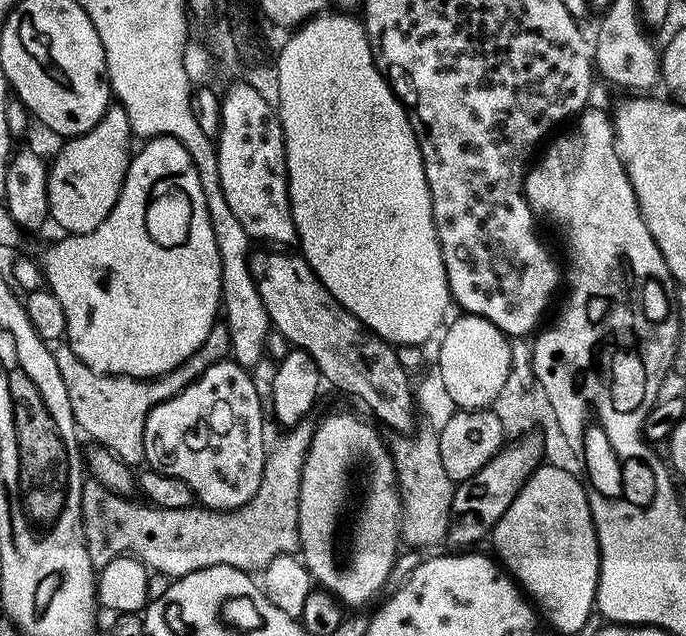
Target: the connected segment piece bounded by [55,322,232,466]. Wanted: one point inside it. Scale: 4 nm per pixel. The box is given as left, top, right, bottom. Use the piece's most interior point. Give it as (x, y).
(114, 410)

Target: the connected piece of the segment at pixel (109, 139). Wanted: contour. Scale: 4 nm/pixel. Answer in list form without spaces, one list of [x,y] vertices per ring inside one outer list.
[[[119,106],[109,108],[104,121],[90,130],[90,134],[77,136],[65,143],[68,145],[57,154],[56,161],[51,161],[48,173],[48,211],[53,225],[56,223],[73,236],[85,236],[98,230],[98,226],[110,218],[132,164],[132,143],[130,118]]]

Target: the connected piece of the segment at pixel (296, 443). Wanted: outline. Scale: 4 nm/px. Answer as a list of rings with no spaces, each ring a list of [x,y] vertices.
[[[305,422],[297,428],[285,431],[284,437],[269,451],[268,461],[264,467],[262,486],[258,494],[246,506],[236,512],[213,512],[203,506],[188,509],[162,509],[147,503],[136,505],[135,499],[115,496],[95,482],[85,483],[82,494],[84,507],[84,537],[88,543],[90,562],[95,568],[102,569],[119,556],[133,555],[153,573],[161,572],[168,578],[189,576],[198,570],[214,566],[230,566],[249,574],[263,573],[264,569],[279,556],[290,556],[301,551],[300,547],[300,487],[306,458],[312,449],[314,428]]]

